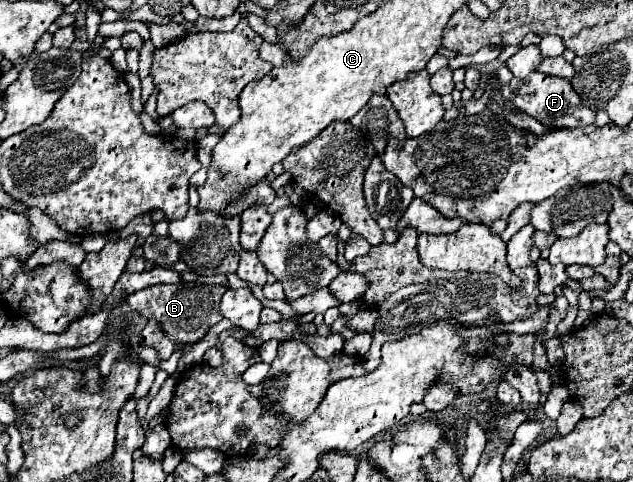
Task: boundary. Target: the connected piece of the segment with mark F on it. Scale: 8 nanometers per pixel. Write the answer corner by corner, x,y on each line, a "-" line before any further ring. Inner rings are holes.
533,71
525,79
513,79
509,85
503,85
501,95
507,101
513,101
517,109
525,111
527,115
535,117
537,121
541,121
549,127
575,129
575,127
585,127
585,125
595,123
595,111
589,107
583,107
581,97
573,91
573,85
567,79
557,79
557,77

